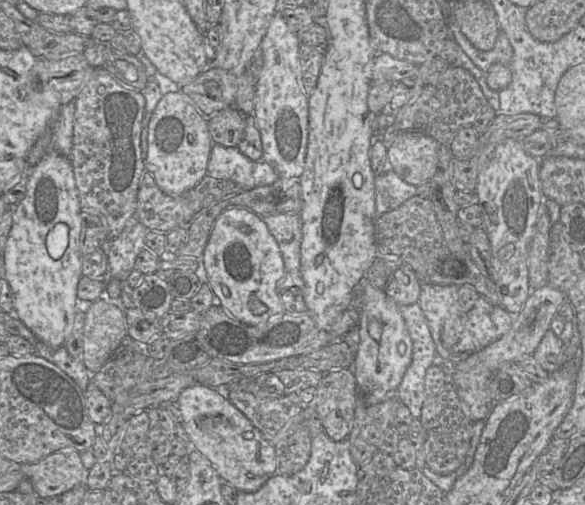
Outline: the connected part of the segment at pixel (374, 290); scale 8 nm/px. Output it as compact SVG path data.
M364 280L363 304L358 322L360 342L352 371L359 396L369 404L382 402L396 395L412 360L412 340L398 306L383 289Z

